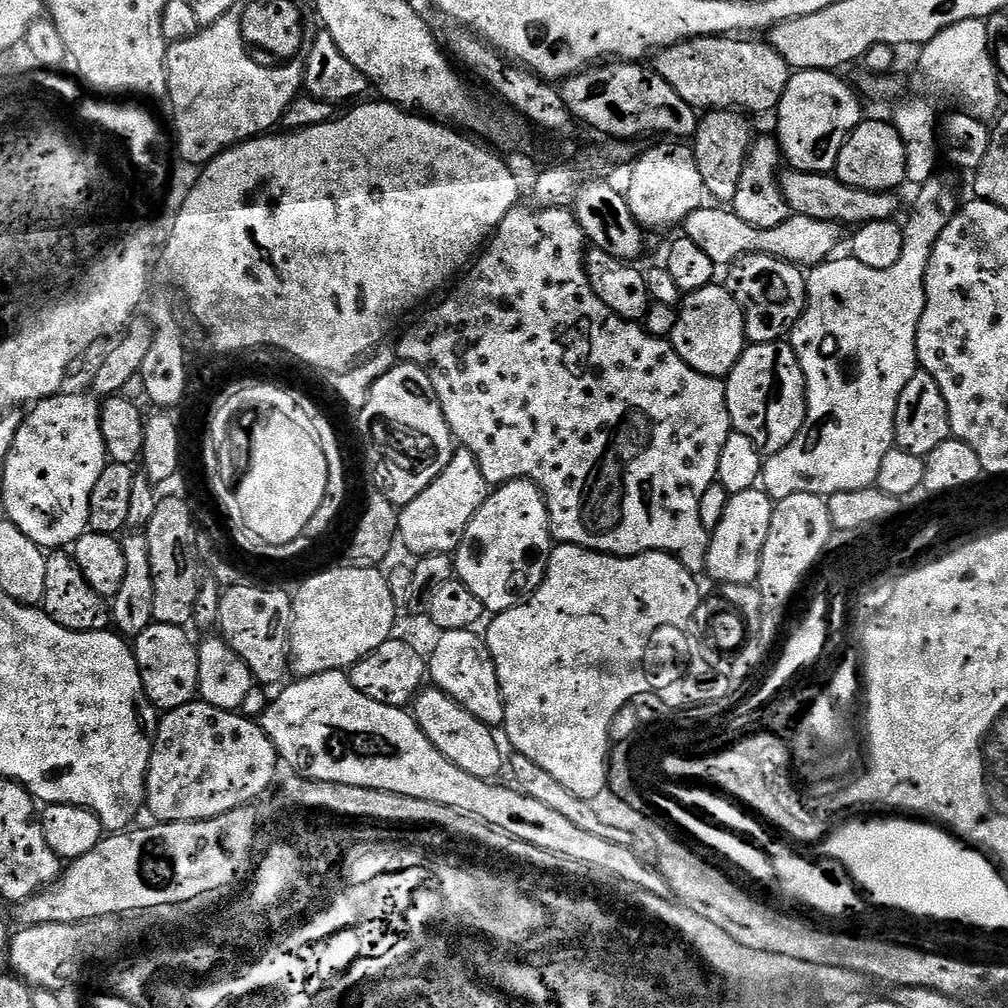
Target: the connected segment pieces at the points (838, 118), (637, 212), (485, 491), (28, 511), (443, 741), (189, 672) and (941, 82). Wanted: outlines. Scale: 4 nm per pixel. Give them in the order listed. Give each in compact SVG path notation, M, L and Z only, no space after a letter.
M806 68L789 75L780 104L774 109L775 116L774 136L787 167L793 172L818 175L835 173L842 146L848 141L848 135L865 119L866 112L860 109L855 90L840 74L823 68Z
M656 142L653 148L648 148L637 155L634 163L631 165L632 177L628 180L626 187L626 199L630 214L635 218L636 223L641 229L648 228L672 228L683 225L691 212L696 211L705 203L706 193L704 183L702 182L702 173L698 170L695 151L688 148L684 142Z
M457 447L442 474L438 474L438 478L418 494L418 498L399 509L399 539L402 542L404 539L405 546L416 558L455 553L466 534L466 526L470 526L474 514L489 495L490 485L486 478L482 478L476 456L470 454L470 450Z
M80 392L64 395L47 396L45 400L37 400L31 405L29 412L32 413L21 419L12 449L8 451L8 457L2 461L3 515L43 550L67 549L75 545L76 539L89 531L90 494L94 490L94 482L98 482L102 474L104 465L109 463L100 425L101 401L95 400L92 396L83 396Z
M435 686L425 687L414 701L414 715L418 726L426 734L426 738L430 738L430 742L434 742L434 746L441 754L450 762L454 762L454 766L466 770L466 774L474 774L474 778L495 781L499 777L496 775L502 770L505 771L506 756L505 753L500 753L500 744L496 741L497 733L488 725L478 722L478 718L474 718L474 714L470 714L461 704L454 702L454 698L446 695L441 688Z
M153 624L134 638L134 651L142 678L144 693L151 707L161 713L186 706L197 699L199 684L199 654L197 645L179 624Z
M985 21L954 22L954 26L946 26L946 30L942 30L942 34L938 34L931 42L923 45L919 52L921 74L934 87L945 88L946 91L961 96L965 106L968 107L965 108L967 115L988 122L1001 111L999 108L1002 95L999 78L995 62L988 49Z

